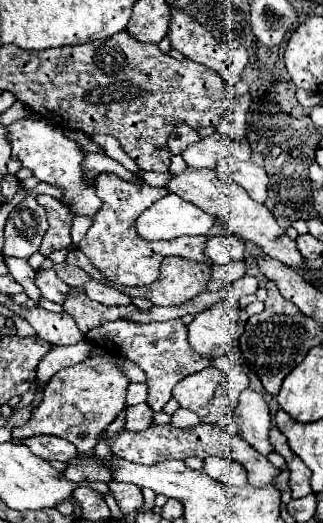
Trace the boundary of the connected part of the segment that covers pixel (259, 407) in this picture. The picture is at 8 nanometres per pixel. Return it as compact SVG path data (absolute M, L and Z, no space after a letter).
M246 388L240 392L238 404L232 410L232 420L240 428L240 436L254 446L260 454L268 456L274 448L268 442L268 430L270 430L270 410L262 394L254 392L252 388Z

